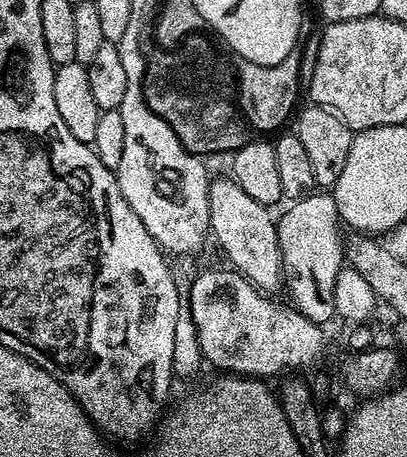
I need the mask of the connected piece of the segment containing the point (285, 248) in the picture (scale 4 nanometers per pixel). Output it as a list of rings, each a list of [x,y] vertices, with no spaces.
[[[314,193],[302,199],[292,200],[289,208],[276,220],[277,236],[279,237],[279,253],[281,254],[281,273],[283,287],[289,290],[288,302],[303,317],[318,325],[325,325],[329,318],[337,315],[335,307],[335,281],[343,264],[346,262],[343,250],[342,224],[339,222],[336,201],[329,193]]]

